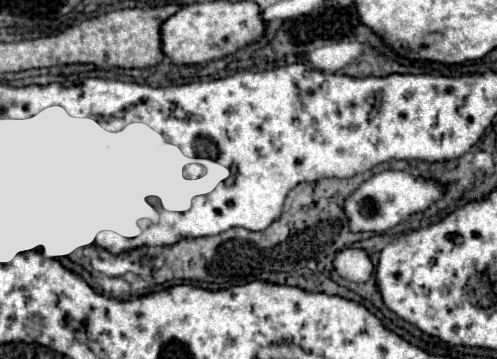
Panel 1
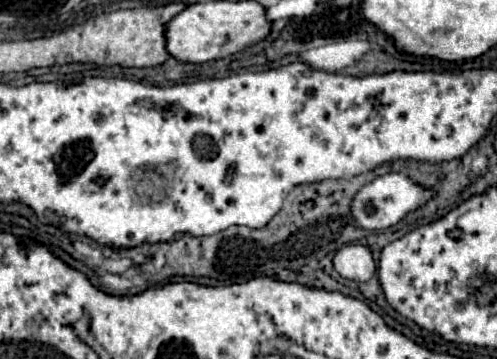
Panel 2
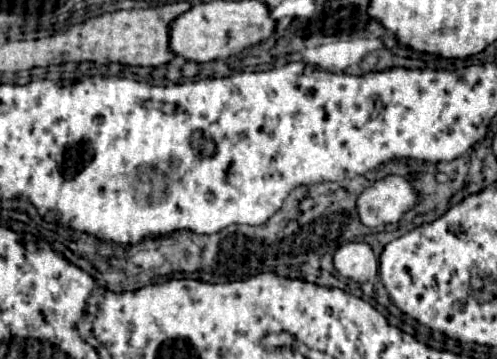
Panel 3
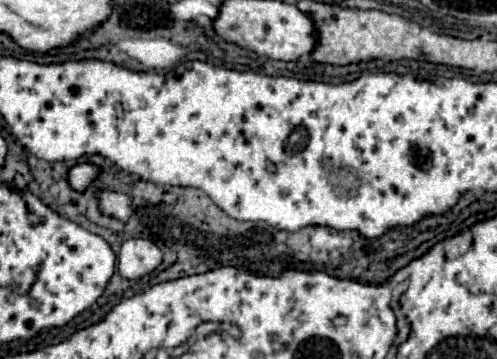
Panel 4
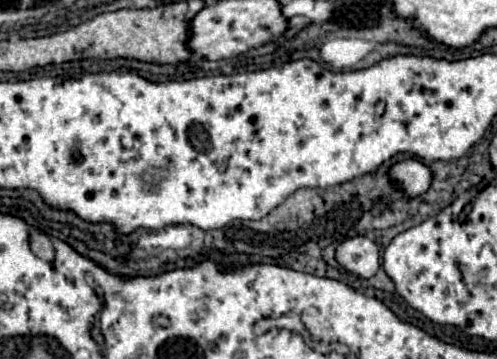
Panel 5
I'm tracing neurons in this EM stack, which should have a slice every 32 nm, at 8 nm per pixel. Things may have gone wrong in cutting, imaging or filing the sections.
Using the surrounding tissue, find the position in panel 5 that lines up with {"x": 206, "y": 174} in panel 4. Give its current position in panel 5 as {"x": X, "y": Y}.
{"x": 290, "y": 174}

